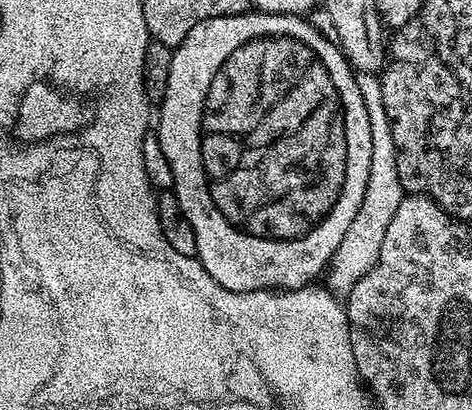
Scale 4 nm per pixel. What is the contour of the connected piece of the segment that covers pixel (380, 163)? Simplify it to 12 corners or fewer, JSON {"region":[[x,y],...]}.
{"region":[[355,76],[369,113],[369,181],[325,280],[339,297],[377,265],[405,194],[380,76]]}

